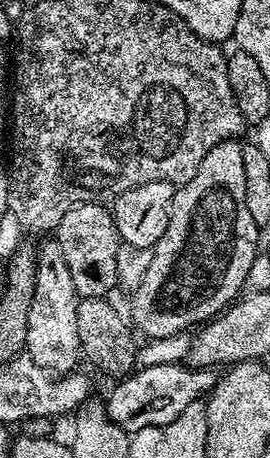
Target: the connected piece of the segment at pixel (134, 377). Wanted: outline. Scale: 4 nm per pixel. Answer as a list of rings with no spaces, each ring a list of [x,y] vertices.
[[[162,363],[155,366],[142,366],[135,369],[122,382],[110,398],[105,399],[106,410],[110,413],[110,421],[117,424],[121,430],[133,432],[149,426],[172,424],[188,404],[199,401],[203,396],[218,385],[220,378],[213,369],[195,369],[186,364]]]

